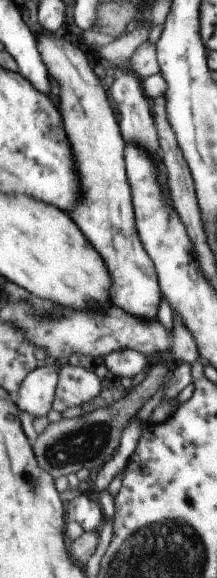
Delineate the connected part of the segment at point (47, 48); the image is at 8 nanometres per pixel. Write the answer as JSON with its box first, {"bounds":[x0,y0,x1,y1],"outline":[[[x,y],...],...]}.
{"bounds":[35,31,160,318],"outline":[[[39,31],[35,34],[36,48],[48,69],[49,77],[58,82],[58,104],[62,104],[62,116],[66,116],[66,132],[70,132],[70,144],[74,144],[74,156],[78,156],[78,172],[82,172],[82,198],[72,208],[70,216],[78,220],[78,228],[90,236],[90,244],[102,252],[102,260],[110,264],[114,272],[114,288],[110,288],[112,302],[130,316],[154,318],[160,302],[160,290],[152,266],[152,258],[142,250],[132,218],[130,194],[124,174],[122,150],[125,150],[106,94],[96,76],[88,68],[84,54],[72,44],[52,38],[52,34]]]}

